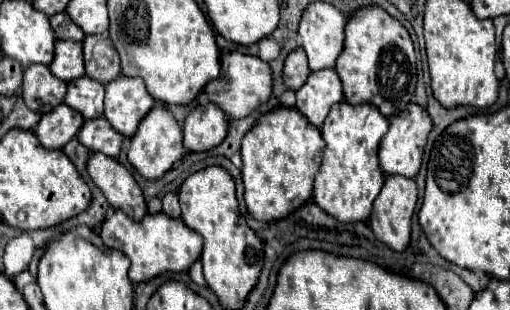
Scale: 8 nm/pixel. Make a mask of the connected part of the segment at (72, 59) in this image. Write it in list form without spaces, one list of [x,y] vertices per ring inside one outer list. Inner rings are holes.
[[[61,40],[55,44],[55,58],[49,64],[49,70],[53,76],[59,80],[75,80],[85,74],[83,68],[83,52],[81,52],[81,42],[71,42],[71,40]]]

